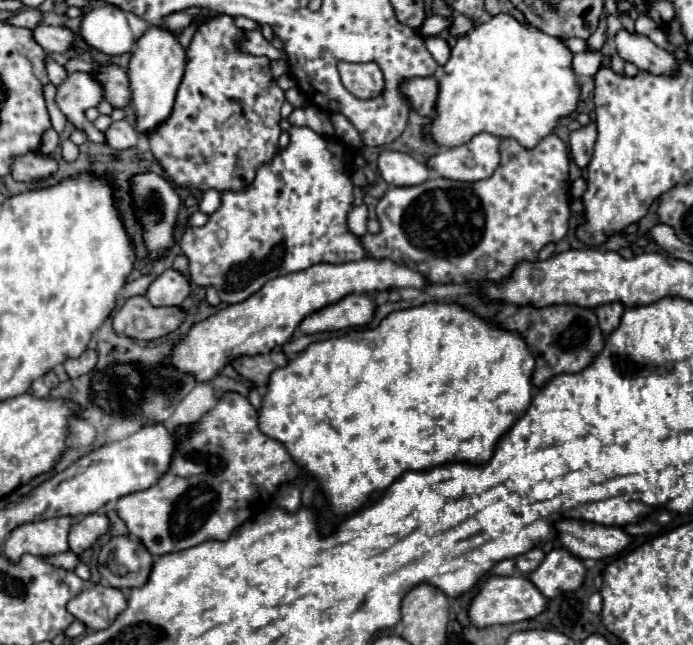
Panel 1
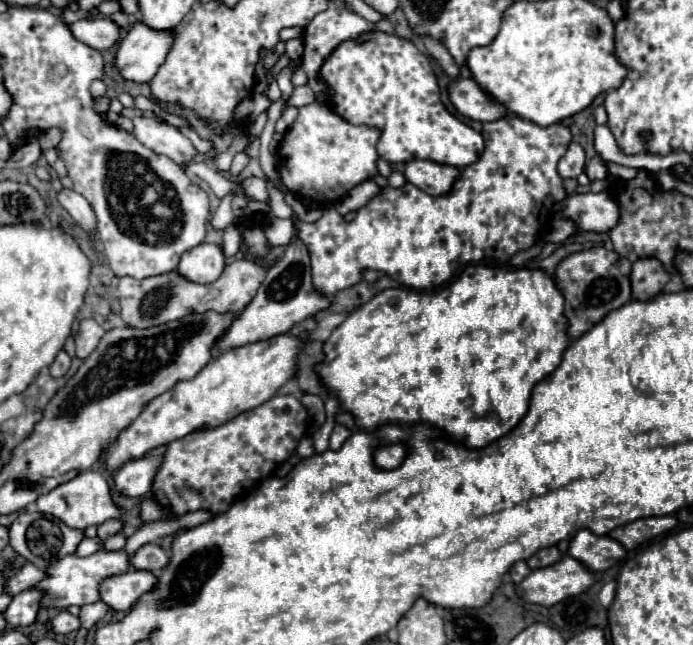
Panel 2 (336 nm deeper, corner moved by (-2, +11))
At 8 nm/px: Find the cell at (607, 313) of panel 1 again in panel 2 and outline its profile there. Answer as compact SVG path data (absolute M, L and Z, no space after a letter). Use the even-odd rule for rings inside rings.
M638 259L632 265L632 299L650 301L662 293L664 285L670 281L670 275L664 271L658 259Z

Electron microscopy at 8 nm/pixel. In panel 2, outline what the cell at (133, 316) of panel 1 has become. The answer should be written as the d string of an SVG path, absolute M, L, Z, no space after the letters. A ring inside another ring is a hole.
M236 259L232 261L218 281L208 285L196 285L188 281L178 271L162 273L156 277L146 277L142 281L134 277L120 277L118 281L118 301L120 301L120 317L128 327L146 329L152 325L164 325L174 319L182 319L188 313L206 313L208 309L218 313L240 313L256 295L266 275L266 267L254 259Z

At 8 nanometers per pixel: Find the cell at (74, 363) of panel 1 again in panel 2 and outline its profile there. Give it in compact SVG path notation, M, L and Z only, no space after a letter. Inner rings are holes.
M82 319L80 329L74 335L74 339L76 339L76 357L86 359L96 349L102 335L104 335L104 329L94 319Z

